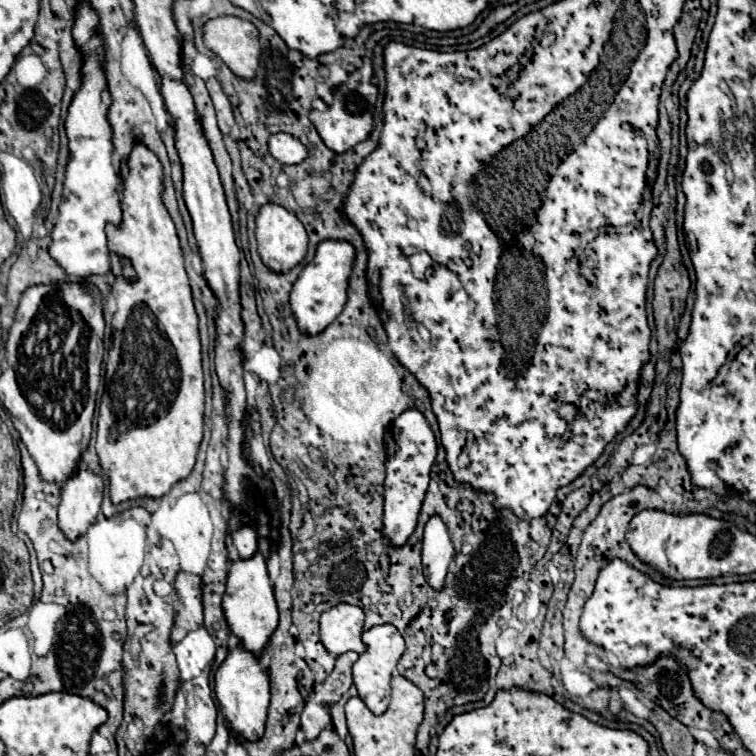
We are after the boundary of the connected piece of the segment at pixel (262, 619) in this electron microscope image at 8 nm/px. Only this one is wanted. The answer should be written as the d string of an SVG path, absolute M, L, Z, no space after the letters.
M257 550L247 560L231 562L229 578L227 578L227 592L223 596L223 610L229 622L229 630L243 642L243 646L249 652L261 654L263 646L267 644L269 636L273 634L277 626L277 602L273 596L267 564L265 564L261 550Z

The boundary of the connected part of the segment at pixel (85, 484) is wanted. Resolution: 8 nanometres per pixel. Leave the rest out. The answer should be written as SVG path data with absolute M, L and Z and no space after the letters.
M77 468L61 488L59 526L69 540L75 540L99 514L105 480L89 468Z

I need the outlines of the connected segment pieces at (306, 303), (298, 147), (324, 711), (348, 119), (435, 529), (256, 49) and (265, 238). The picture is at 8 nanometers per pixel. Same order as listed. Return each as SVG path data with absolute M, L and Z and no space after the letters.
M323 240L317 246L315 258L303 268L301 276L297 278L291 290L291 310L297 318L301 332L319 334L339 316L347 300L349 272L353 268L353 260L355 248L347 240Z
M285 132L273 134L269 138L269 152L281 164L299 164L305 160L305 156L309 156L309 150L305 148L305 144L301 144L301 140Z
M345 652L337 656L333 672L321 684L321 688L309 696L303 714L301 714L301 730L305 732L307 740L315 740L323 728L331 726L329 708L349 690L353 684L351 666L359 658L357 652Z
M365 60L363 68L349 74L349 80L333 90L333 104L327 108L327 112L311 112L311 122L315 124L319 136L327 144L329 150L341 154L351 150L355 144L365 142L369 134L373 132L373 114L375 114L375 102L377 102L377 86L373 84L373 64L371 60Z
M431 516L425 524L423 532L423 572L427 582L441 590L443 578L447 574L447 566L455 556L455 548L449 540L447 526L439 516Z
M219 16L203 26L203 40L229 70L243 78L253 80L261 60L261 44L257 28L235 16Z
M265 204L257 214L257 244L263 264L273 272L289 272L307 254L307 232L295 214L287 212L283 206Z

